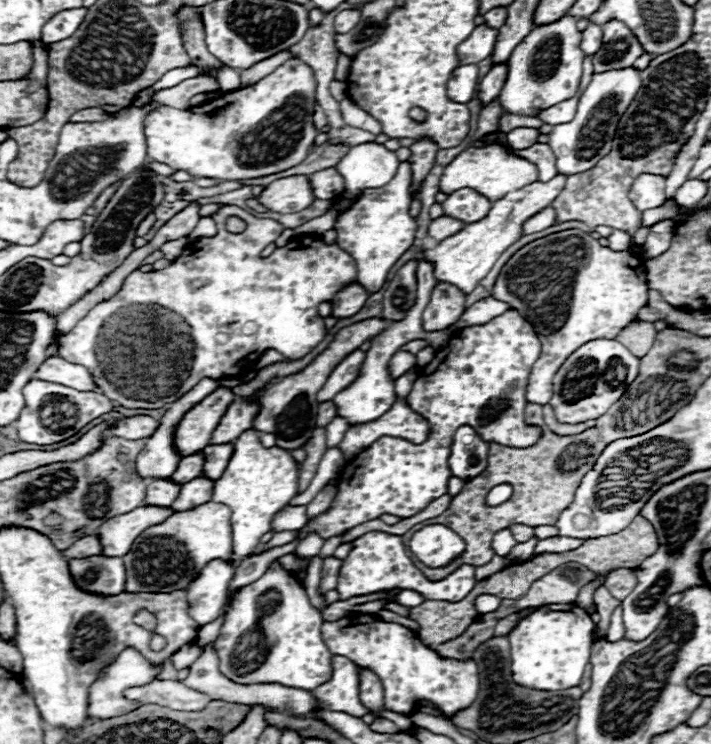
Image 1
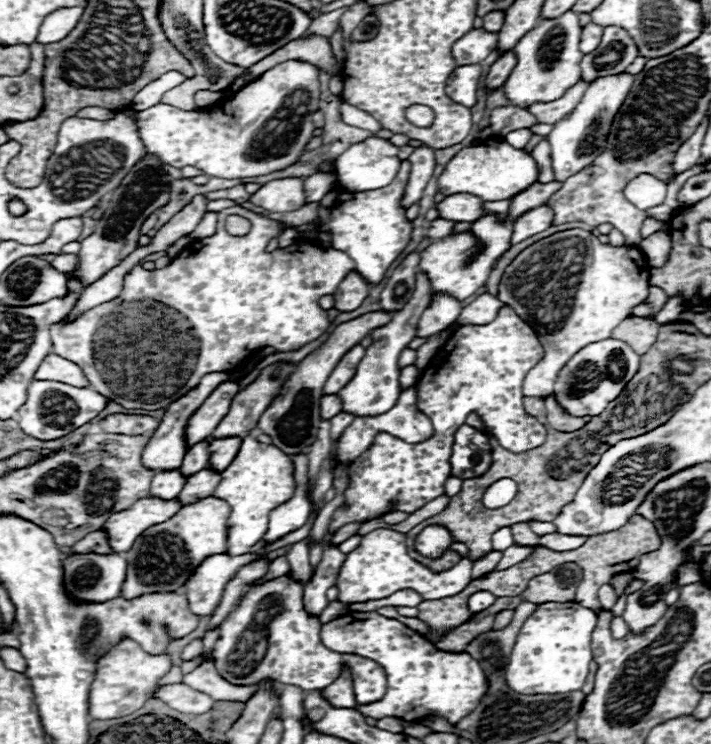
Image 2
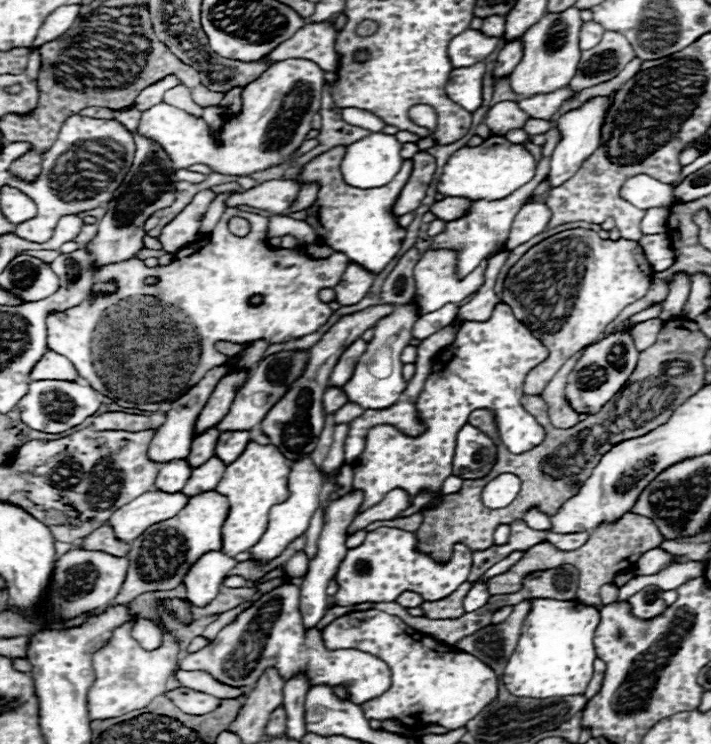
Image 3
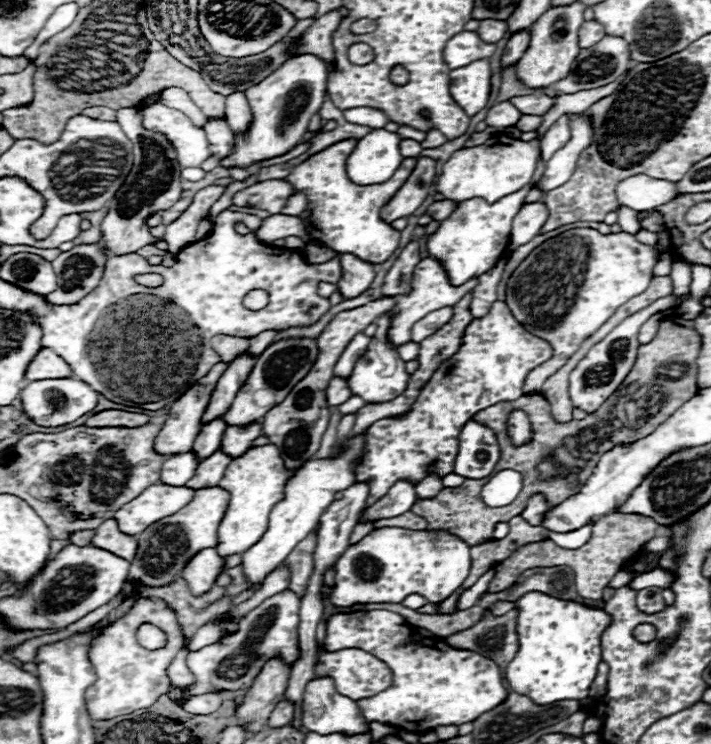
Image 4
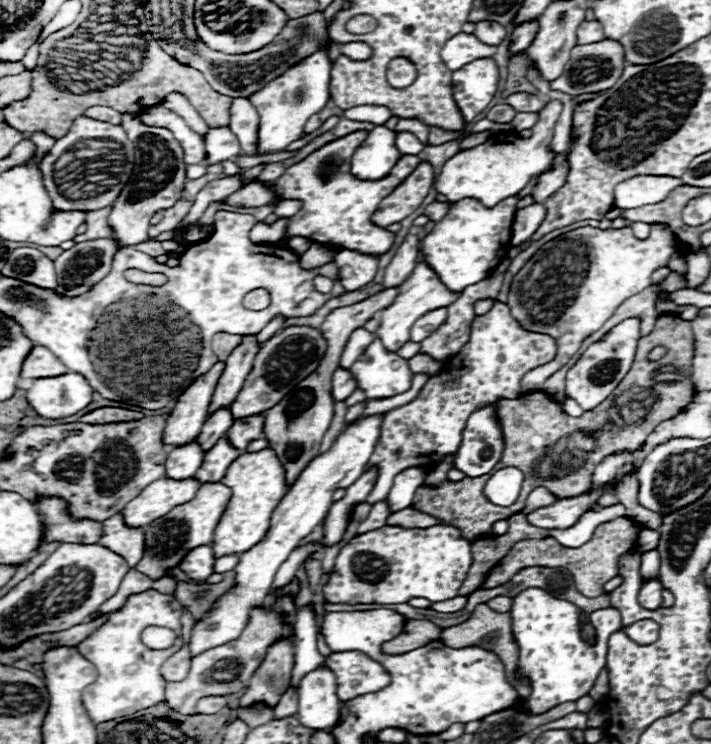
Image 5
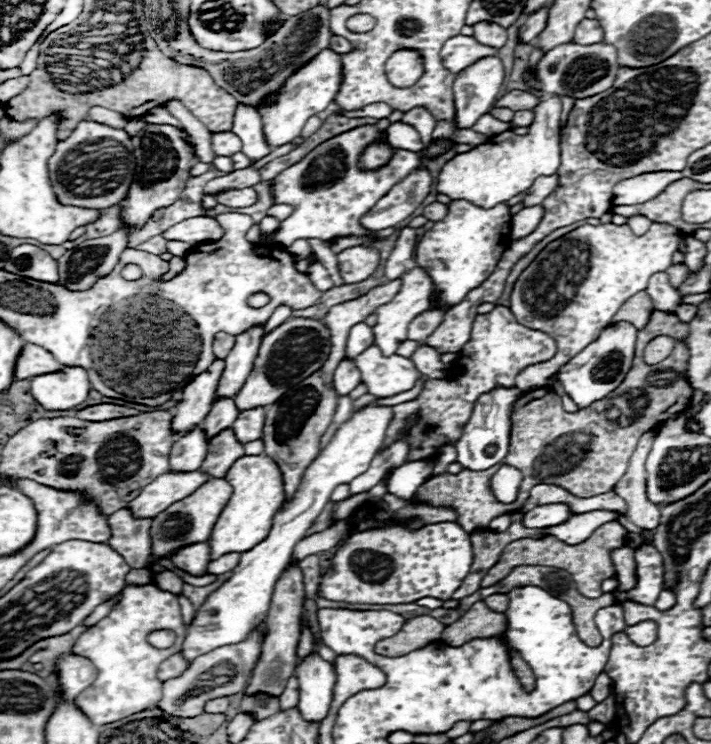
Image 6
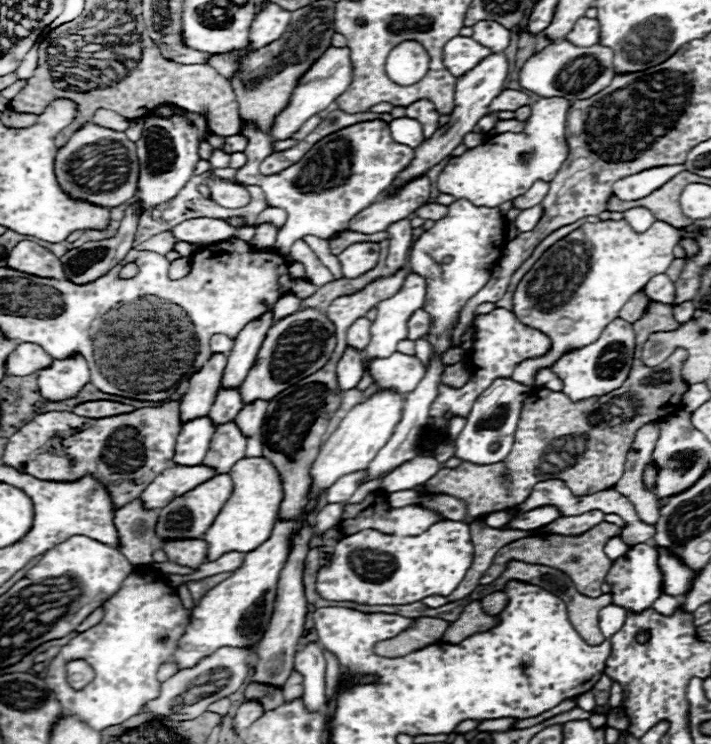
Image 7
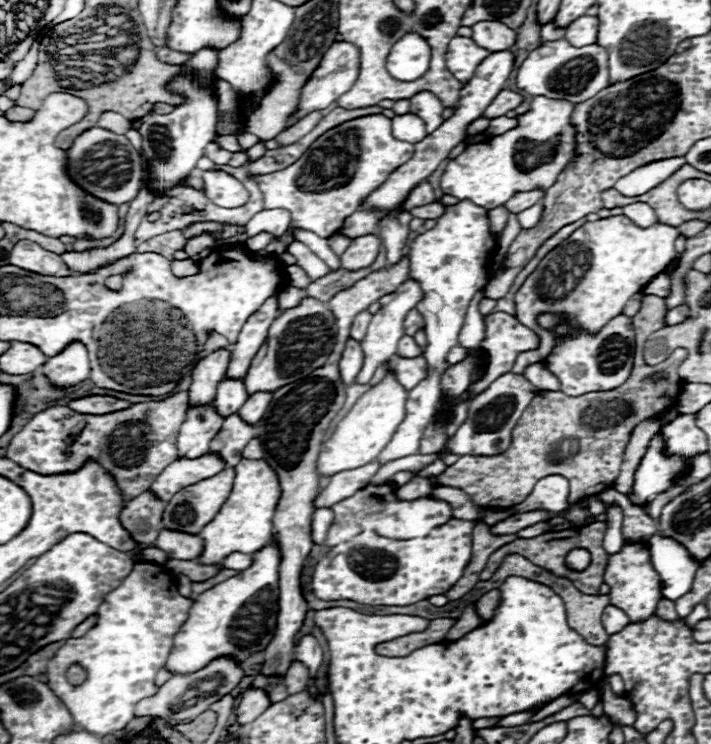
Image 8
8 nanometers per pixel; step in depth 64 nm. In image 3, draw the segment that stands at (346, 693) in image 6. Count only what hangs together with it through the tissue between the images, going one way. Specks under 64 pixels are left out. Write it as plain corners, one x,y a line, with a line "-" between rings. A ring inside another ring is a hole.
284,584
262,596
252,608
242,612
236,622
222,628
214,642
194,654
188,654
180,662
180,666
184,670
208,672
214,676
214,680
234,688
254,686
260,674
270,666
276,666
286,680
298,670
304,670
309,686
344,686
355,704
372,700
390,688
390,668
376,656
360,650
330,652
324,648
320,632
316,628
304,632
300,614
300,588
294,584
-
252,652
256,652
254,658
250,658

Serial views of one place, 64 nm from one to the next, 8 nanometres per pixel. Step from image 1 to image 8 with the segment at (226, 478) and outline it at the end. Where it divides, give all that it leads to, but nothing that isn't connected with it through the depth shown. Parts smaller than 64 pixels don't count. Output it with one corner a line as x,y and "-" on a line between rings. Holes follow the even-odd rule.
242,458
236,464
236,476
230,500
226,500
222,512
214,516
214,520
206,526
206,530
202,530
204,550
196,562
218,564
220,560
224,560
234,552
254,554
262,550
272,540
272,518
278,498
280,498
280,484
274,470
264,460

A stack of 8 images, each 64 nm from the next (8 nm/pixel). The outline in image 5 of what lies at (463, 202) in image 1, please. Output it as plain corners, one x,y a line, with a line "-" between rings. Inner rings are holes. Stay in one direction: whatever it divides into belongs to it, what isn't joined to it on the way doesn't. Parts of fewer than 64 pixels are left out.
432,202
430,206
426,206
424,214
426,214
430,220
438,222
438,220
442,220
442,218
448,214
448,210
450,210
450,204
444,204
444,202

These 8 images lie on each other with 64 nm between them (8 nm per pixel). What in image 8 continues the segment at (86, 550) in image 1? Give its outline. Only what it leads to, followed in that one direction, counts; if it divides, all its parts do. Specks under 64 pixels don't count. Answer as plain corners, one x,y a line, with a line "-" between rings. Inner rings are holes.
148,490
142,496
130,500
122,510
122,526
134,534
132,538
142,544
140,548
148,548
148,544
156,542
162,528
164,506
166,504

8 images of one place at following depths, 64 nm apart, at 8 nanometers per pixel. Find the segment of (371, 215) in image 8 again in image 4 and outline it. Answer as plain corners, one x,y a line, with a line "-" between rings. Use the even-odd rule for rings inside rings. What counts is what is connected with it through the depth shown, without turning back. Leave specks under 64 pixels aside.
418,156
418,164
416,164
414,172
410,174
410,178
406,180
406,184
402,184
402,188
396,192
394,200
390,200
390,204
386,204
386,208
382,208
382,212
380,212
382,220
386,220
390,224
398,218
410,216
428,196
428,190
436,176
434,168
436,168
436,162
432,158

